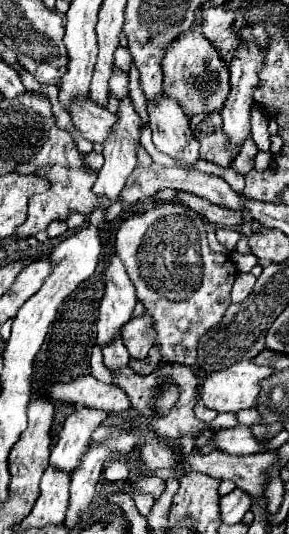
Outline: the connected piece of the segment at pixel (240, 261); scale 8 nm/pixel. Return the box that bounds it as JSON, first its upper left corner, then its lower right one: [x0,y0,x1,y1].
[230,253,258,273]

